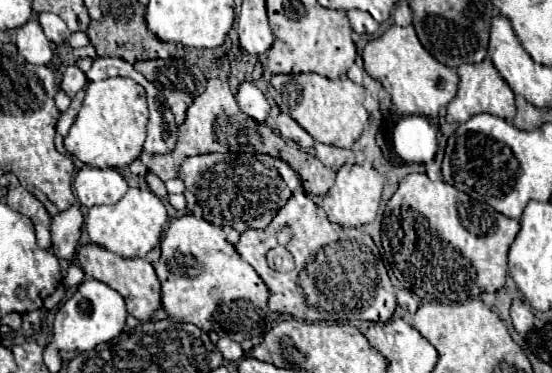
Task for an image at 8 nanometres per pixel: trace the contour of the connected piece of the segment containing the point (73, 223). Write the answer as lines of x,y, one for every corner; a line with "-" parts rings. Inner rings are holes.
77,205
69,207
67,211
61,211
59,215
53,217
51,223
51,239
53,239
53,255
57,259
67,259
71,261
77,245
79,245
79,231
83,225
83,215

